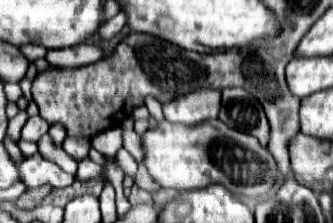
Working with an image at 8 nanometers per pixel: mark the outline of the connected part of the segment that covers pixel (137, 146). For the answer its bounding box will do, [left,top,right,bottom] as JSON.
[123,118,143,162]

